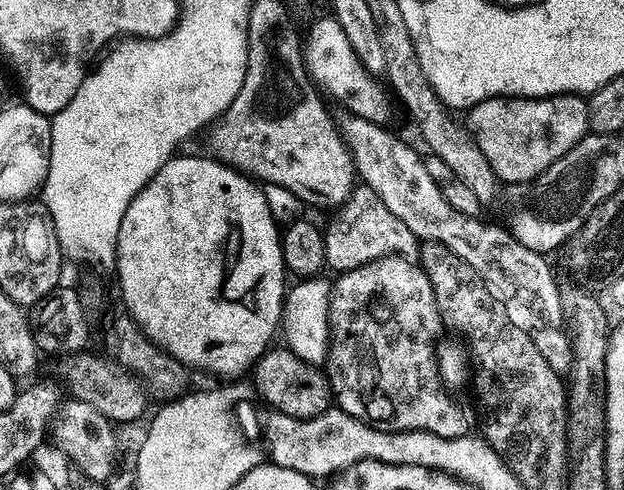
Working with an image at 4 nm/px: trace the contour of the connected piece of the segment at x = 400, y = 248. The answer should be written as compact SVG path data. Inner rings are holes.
M362 183L351 189L350 196L343 205L337 206L335 213L338 214L324 225L326 263L331 270L335 269L335 274L347 273L381 257L397 255L414 259L419 256L418 238L384 205L372 187Z

